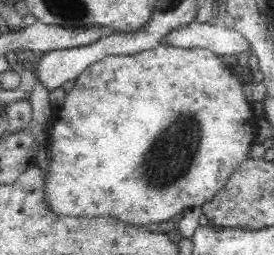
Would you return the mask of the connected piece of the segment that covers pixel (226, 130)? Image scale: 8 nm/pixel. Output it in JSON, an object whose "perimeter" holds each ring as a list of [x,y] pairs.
{"perimeter":[[[181,47],[146,49],[133,55],[107,56],[104,60],[96,61],[90,68],[86,68],[75,85],[68,91],[66,102],[62,110],[56,115],[56,122],[50,122],[48,132],[48,165],[42,167],[44,172],[44,202],[56,215],[69,217],[112,216],[129,225],[147,225],[152,222],[164,222],[182,214],[193,206],[203,206],[226,184],[235,168],[248,159],[250,146],[255,142],[252,134],[254,114],[250,112],[250,104],[244,98],[242,83],[236,76],[230,74],[230,68],[220,62],[220,58],[210,49]]]}

